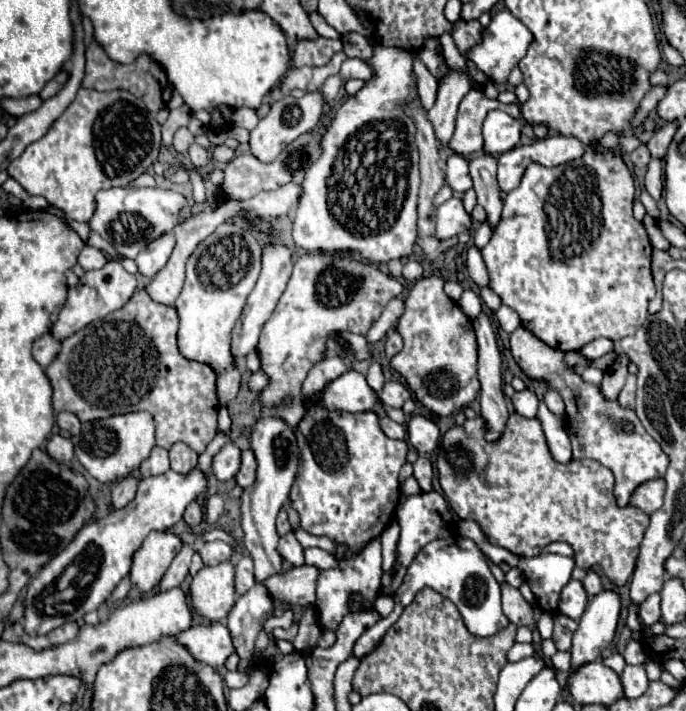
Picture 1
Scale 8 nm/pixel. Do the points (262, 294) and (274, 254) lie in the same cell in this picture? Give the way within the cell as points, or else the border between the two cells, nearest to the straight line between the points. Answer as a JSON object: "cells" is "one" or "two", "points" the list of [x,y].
{"cells":"one","points":[[261,293]]}

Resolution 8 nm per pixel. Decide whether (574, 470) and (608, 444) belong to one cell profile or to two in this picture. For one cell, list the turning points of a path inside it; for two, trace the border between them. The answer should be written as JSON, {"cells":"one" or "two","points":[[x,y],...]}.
{"cells":"two","points":[[572,460],[592,459],[608,467],[614,475],[614,496],[617,505],[622,508],[628,506]]}

